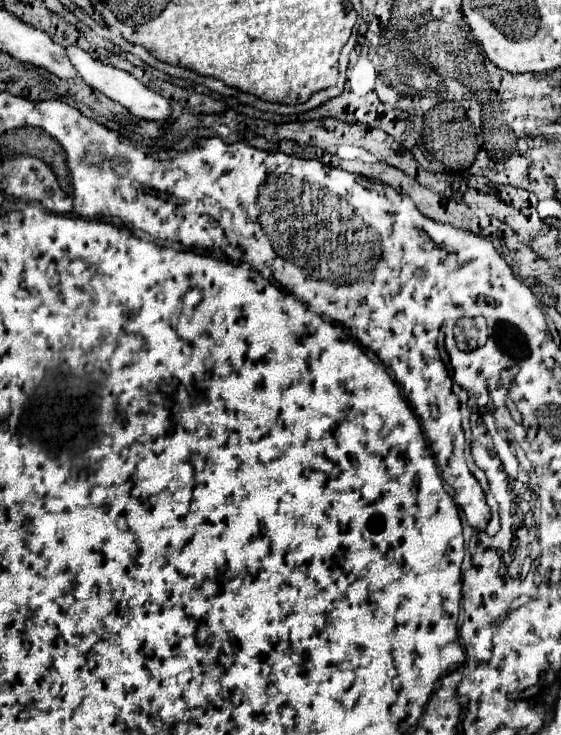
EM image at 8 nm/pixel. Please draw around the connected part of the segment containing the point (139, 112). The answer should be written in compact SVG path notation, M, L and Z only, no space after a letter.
M67 46L65 52L67 52L67 58L71 60L71 64L75 66L75 70L79 72L79 76L81 76L91 88L95 88L95 90L103 92L107 98L119 102L119 104L125 106L133 116L143 118L143 120L167 120L167 118L169 118L169 102L167 102L161 94L157 94L157 92L145 88L145 86L143 86L135 76L131 76L129 72L123 72L123 70L119 70L119 68L113 68L113 66L109 66L109 64L103 64L103 62L91 58L87 52L83 52L83 50L77 48L77 46L73 46L73 48Z

